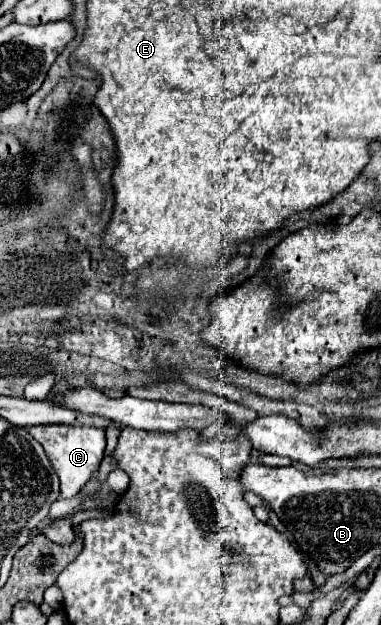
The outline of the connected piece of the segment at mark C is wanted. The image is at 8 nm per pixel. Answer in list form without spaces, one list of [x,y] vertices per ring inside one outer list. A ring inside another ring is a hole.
[[[37,425],[29,433],[43,445],[53,469],[61,479],[61,497],[77,495],[83,485],[99,469],[105,455],[105,431],[93,427],[69,427],[69,425]]]

